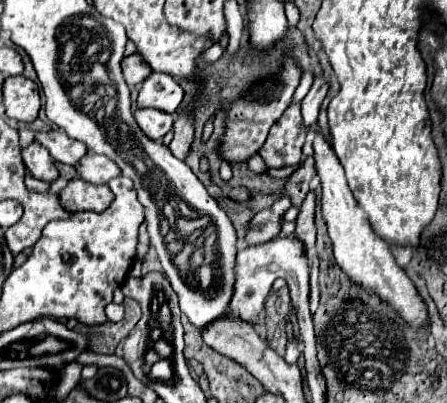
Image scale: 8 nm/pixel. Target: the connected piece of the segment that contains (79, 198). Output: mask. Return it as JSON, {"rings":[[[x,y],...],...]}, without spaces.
{"rings":[[[81,178],[69,180],[69,184],[59,192],[59,198],[61,198],[61,206],[67,212],[79,212],[79,210],[103,212],[113,202],[113,194],[109,186],[89,184]]]}

